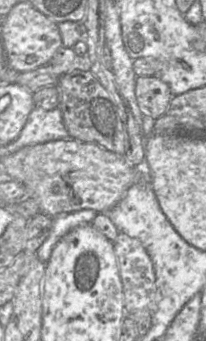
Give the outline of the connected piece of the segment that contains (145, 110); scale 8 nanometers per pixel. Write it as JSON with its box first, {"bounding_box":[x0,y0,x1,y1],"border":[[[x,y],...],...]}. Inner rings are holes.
{"bounding_box":[135,76,173,120],"border":[[[137,76],[135,95],[141,113],[154,120],[166,112],[173,97],[169,85],[157,76]]]}

